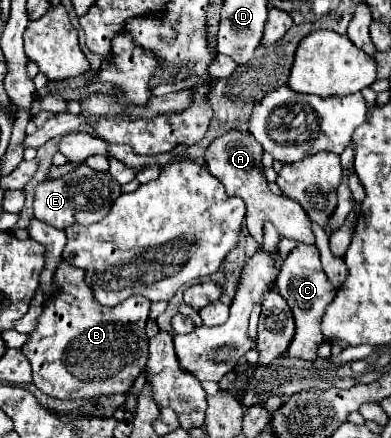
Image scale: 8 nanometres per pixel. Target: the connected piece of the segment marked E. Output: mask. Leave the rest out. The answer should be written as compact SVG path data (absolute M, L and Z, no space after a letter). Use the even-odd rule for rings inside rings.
M79 166L75 168L73 172L61 176L61 178L49 178L45 182L41 182L35 190L35 202L33 202L33 212L35 212L35 218L53 226L53 228L59 228L59 230L65 230L69 228L71 224L75 224L75 214L77 210L93 210L93 212L99 212L103 210L109 212L113 200L121 194L121 186L119 182L109 174L109 172L97 172L89 166Z

